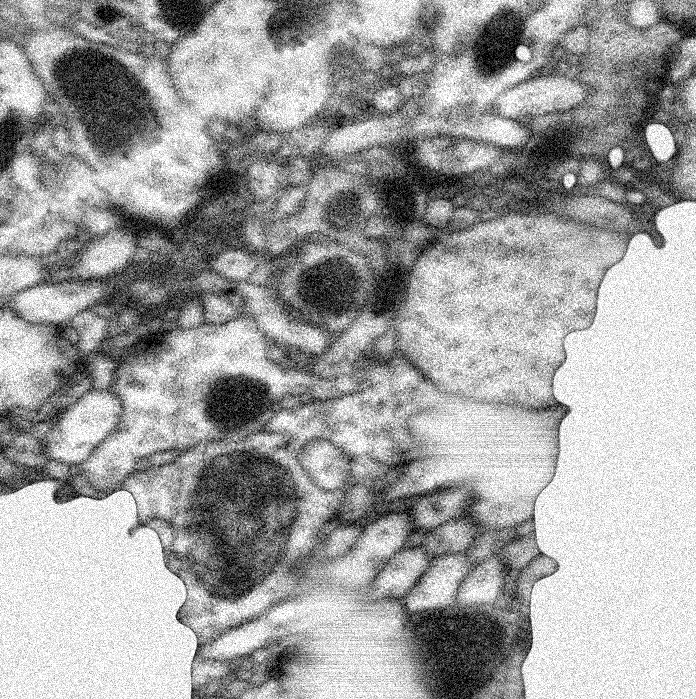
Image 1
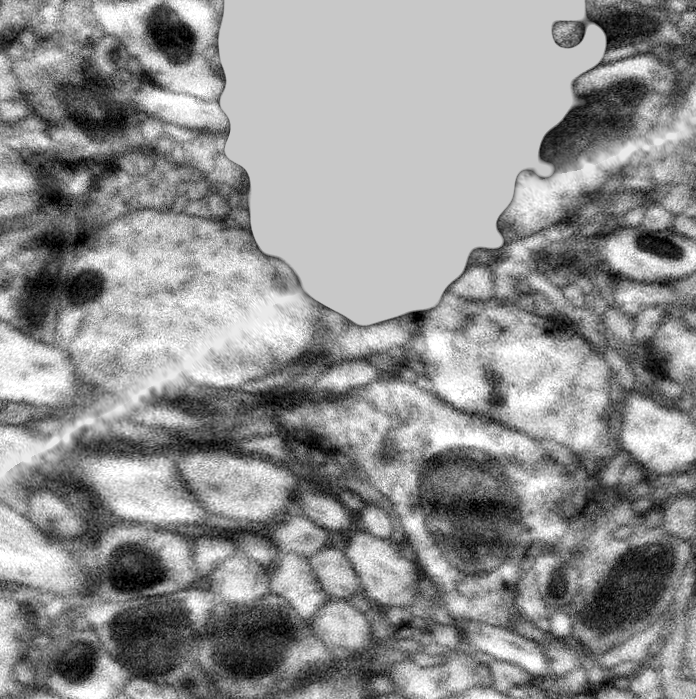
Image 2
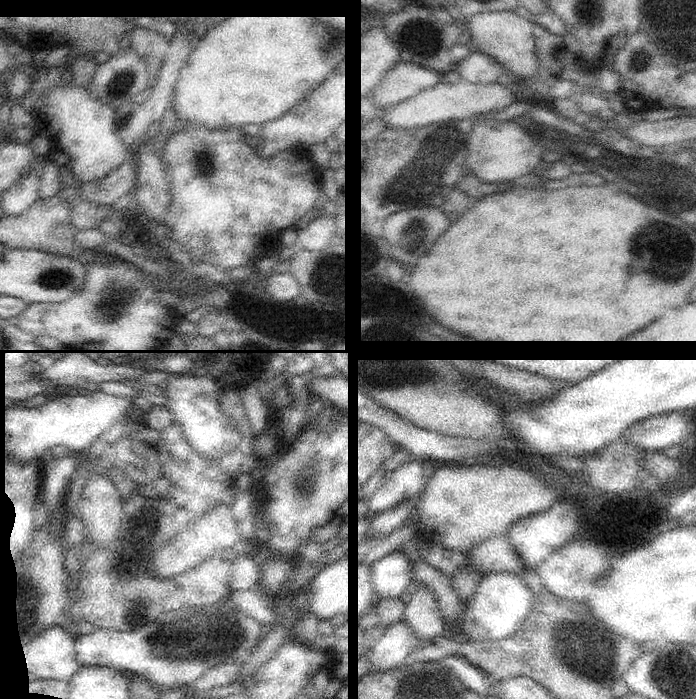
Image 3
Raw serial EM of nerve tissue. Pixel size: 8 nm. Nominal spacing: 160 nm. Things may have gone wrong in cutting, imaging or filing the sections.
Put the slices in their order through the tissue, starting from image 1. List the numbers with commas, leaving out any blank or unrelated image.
1, 2, 3

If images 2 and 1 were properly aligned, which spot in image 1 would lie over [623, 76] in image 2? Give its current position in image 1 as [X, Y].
[102, 63]

